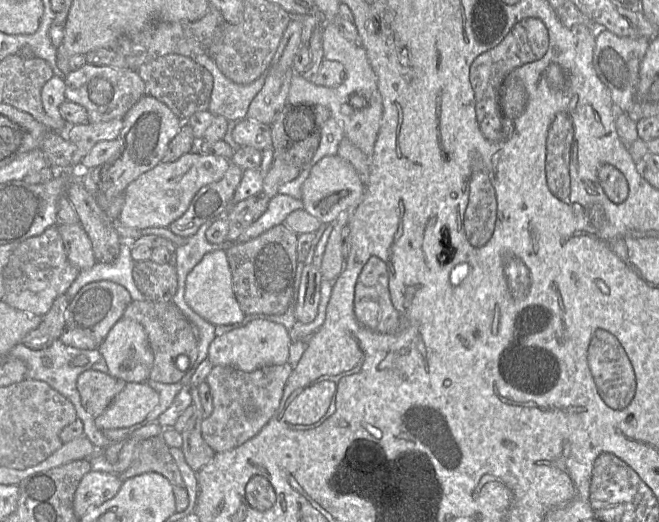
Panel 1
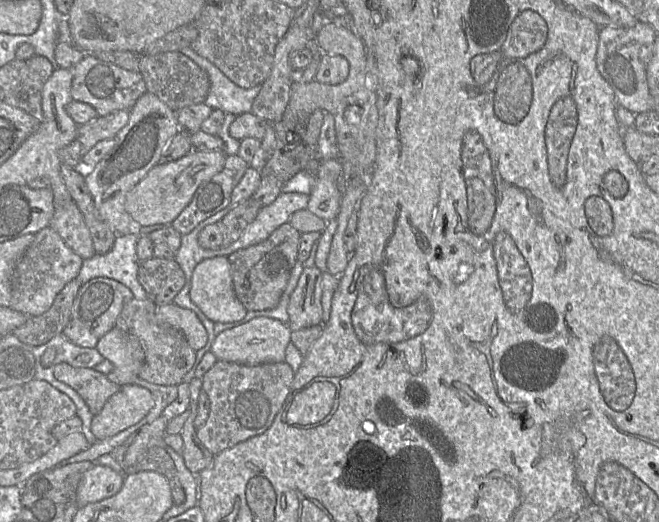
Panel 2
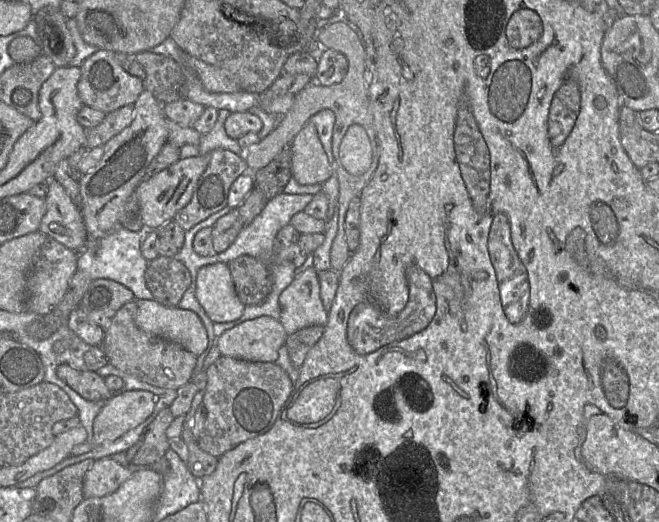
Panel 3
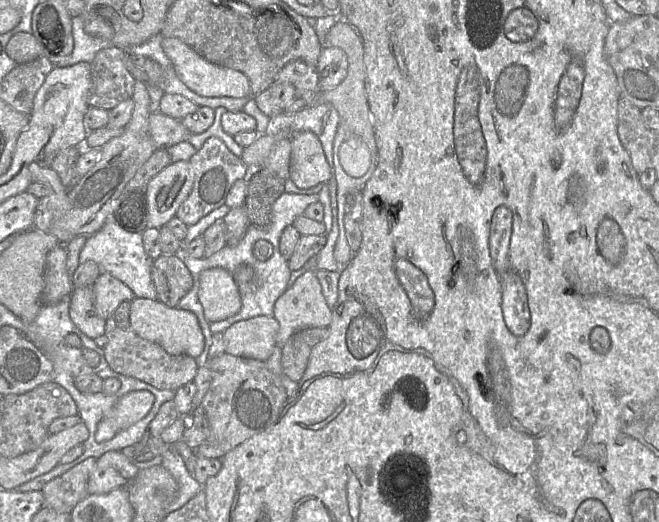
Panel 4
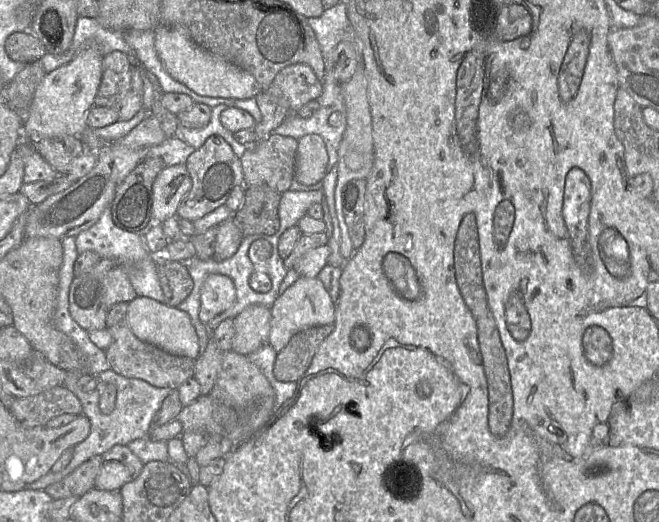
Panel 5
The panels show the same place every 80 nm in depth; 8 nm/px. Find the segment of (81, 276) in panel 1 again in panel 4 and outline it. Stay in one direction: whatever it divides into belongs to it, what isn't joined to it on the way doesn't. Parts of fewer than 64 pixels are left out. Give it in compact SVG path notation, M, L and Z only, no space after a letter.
M110 215L102 228L89 235L80 252L79 262L96 262L101 273L109 273L126 284L134 293L136 298L148 298L157 300L157 293L151 279L151 259L144 250L142 233L128 232L116 222L113 215Z

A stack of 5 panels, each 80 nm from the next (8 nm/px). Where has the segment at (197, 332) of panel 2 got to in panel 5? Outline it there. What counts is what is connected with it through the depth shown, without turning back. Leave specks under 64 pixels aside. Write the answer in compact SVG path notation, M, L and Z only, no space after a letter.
M137 296L128 303L127 320L133 334L144 342L153 344L172 355L193 360L200 356L198 336L190 316L178 307L170 307L149 297Z

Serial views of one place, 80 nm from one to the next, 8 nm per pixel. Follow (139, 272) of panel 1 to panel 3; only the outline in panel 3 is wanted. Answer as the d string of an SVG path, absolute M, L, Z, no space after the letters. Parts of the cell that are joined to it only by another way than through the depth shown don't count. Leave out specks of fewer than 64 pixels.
M158 256L148 262L145 282L155 301L177 307L191 284L191 274L176 257Z

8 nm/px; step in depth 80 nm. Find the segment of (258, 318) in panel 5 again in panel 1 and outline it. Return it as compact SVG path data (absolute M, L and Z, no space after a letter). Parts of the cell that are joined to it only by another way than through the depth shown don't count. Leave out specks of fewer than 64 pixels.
M261 319L253 320L243 327L216 336L210 343L208 360L213 366L230 366L251 372L262 367L287 363L291 343L289 330L282 324Z

